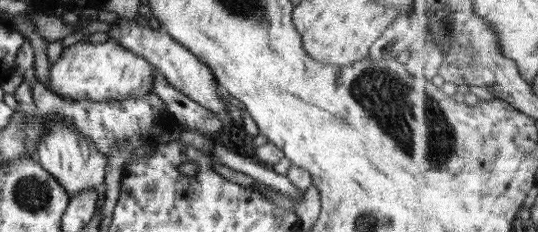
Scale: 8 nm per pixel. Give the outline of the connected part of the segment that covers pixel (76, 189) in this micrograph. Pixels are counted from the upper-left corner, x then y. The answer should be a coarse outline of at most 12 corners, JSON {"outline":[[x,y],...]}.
{"outline":[[51,114],[39,164],[69,197],[100,189],[108,167],[95,142]]}

